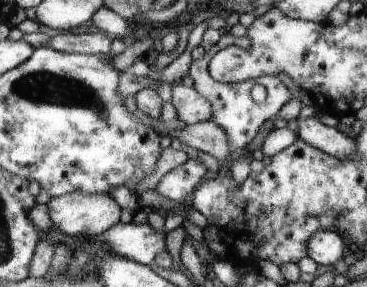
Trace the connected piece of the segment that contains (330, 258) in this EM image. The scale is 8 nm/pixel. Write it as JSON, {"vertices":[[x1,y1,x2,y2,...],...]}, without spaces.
{"vertices":[[320,230,309,238,307,256,312,258,322,270,332,269,333,265,343,258,348,244,335,230]]}

